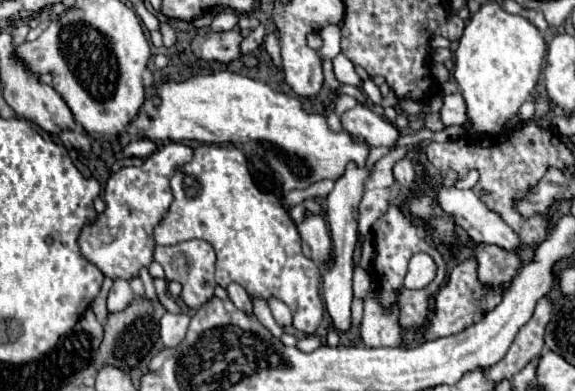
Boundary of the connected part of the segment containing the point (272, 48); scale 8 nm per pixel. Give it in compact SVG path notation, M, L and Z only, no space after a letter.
M269 33L269 35L265 37L265 49L267 49L267 53L271 55L273 63L275 63L277 67L281 67L281 55L279 55L279 41L277 41L277 33Z

